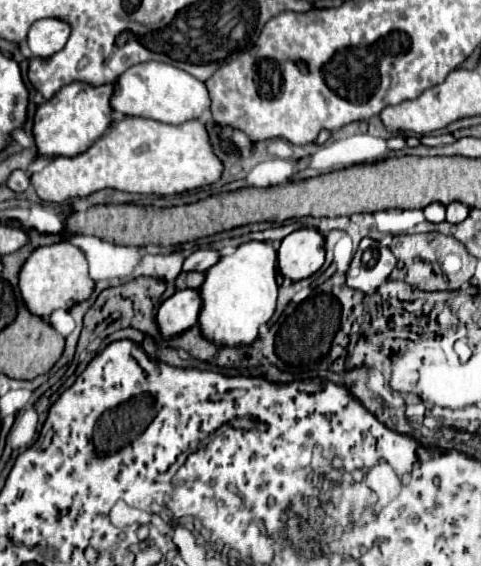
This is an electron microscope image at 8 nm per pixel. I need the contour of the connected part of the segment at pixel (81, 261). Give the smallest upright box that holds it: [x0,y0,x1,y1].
[19,241,93,317]

